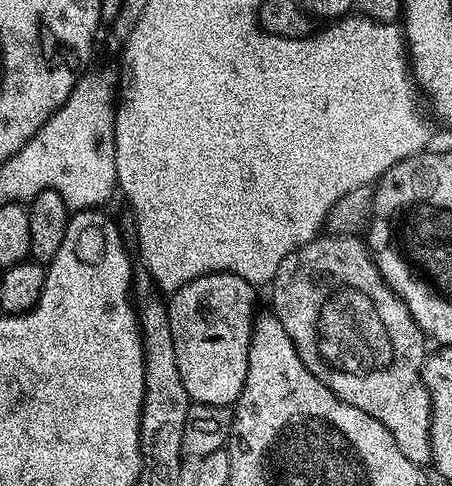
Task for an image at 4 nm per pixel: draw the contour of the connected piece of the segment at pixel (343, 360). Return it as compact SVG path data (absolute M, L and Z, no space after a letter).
M320 234L308 242L305 247L300 248L298 252L289 254L283 259L269 290L271 290L272 304L270 307L273 309L275 317L281 322L281 326L285 326L285 334L289 334L301 362L305 362L307 369L321 382L325 382L325 386L329 386L329 390L333 390L333 394L337 394L337 398L349 402L349 406L357 406L357 410L365 410L365 414L369 414L373 418L377 418L377 422L381 422L381 426L385 426L385 430L389 430L389 434L393 434L398 448L401 449L401 454L405 454L405 458L409 458L409 462L420 466L426 465L431 459L431 403L429 402L429 390L423 381L423 364L429 355L429 347L427 348L429 340L417 326L413 314L409 314L405 302L387 285L385 278L377 270L375 259L371 257L366 243L359 236Z

